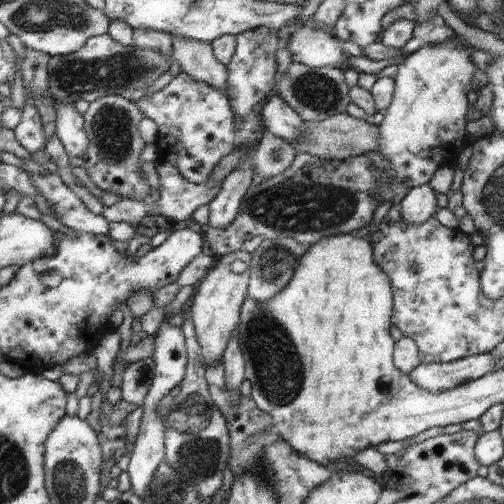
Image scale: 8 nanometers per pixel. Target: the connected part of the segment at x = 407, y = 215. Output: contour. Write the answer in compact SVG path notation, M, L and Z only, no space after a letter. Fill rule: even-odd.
M430 185L412 187L400 203L401 218L410 224L426 222L435 216L436 191Z

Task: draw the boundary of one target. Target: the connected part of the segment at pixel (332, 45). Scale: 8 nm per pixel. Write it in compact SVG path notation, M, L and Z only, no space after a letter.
M302 25L288 40L288 52L292 63L309 67L347 67L340 42L325 31Z

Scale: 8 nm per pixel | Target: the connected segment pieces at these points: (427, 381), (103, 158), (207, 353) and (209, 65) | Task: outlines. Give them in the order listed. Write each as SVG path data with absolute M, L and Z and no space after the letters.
M482 353L448 364L420 363L408 376L414 384L428 392L442 392L491 373L497 361L492 353Z
M110 95L95 100L84 115L91 143L87 157L80 162L80 167L87 170L93 182L104 192L149 202L154 188L146 175L142 174L142 156L147 143L140 132L140 124L147 116L126 95Z
M246 250L229 252L220 256L197 286L196 293L193 295L192 312L195 316L205 368L221 361L224 351L227 350L227 344L242 321L242 306L249 292L250 266L251 253Z
M173 36L173 58L184 72L205 82L227 96L227 70L216 60L212 45L206 41Z

